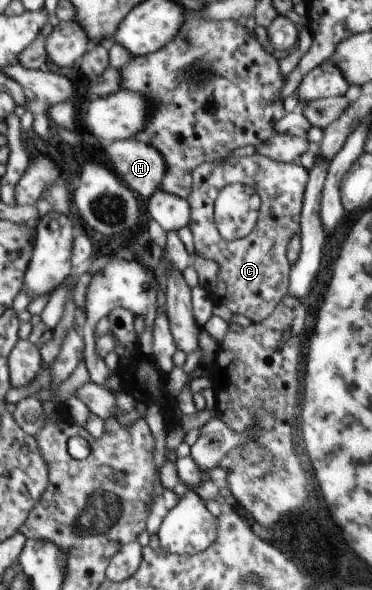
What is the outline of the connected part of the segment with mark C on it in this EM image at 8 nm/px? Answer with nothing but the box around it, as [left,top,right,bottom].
[187,154,307,323]

